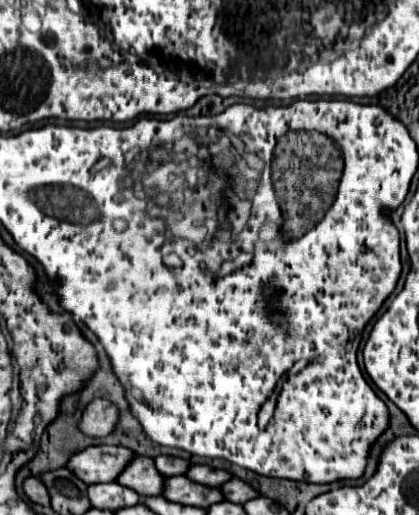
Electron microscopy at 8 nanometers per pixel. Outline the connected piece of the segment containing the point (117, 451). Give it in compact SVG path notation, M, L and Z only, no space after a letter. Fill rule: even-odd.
M90 446L72 456L68 470L86 484L114 482L134 456L136 454L124 446Z

